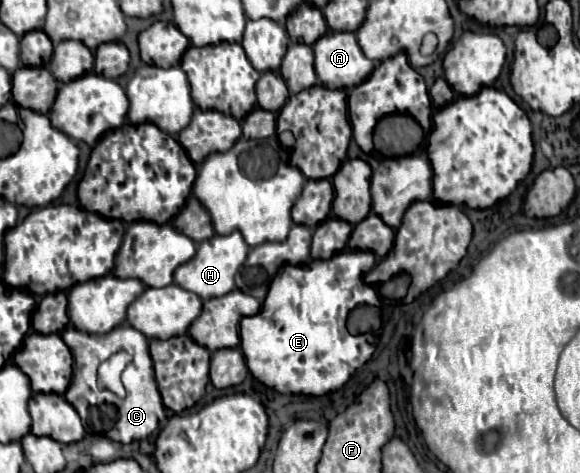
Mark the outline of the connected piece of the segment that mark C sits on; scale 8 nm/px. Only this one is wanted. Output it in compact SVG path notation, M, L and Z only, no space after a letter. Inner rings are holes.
M121 324L109 334L85 334L69 326L61 336L65 344L71 348L75 360L73 380L65 392L65 398L79 412L85 430L89 434L105 436L121 444L149 438L159 428L159 418L163 418L165 414L165 406L161 402L161 394L157 390L157 382L153 374L153 362L149 356L149 340L129 324ZM119 350L125 350L133 356L131 364L125 368L127 396L123 400L113 392L105 392L97 388L97 366Z

